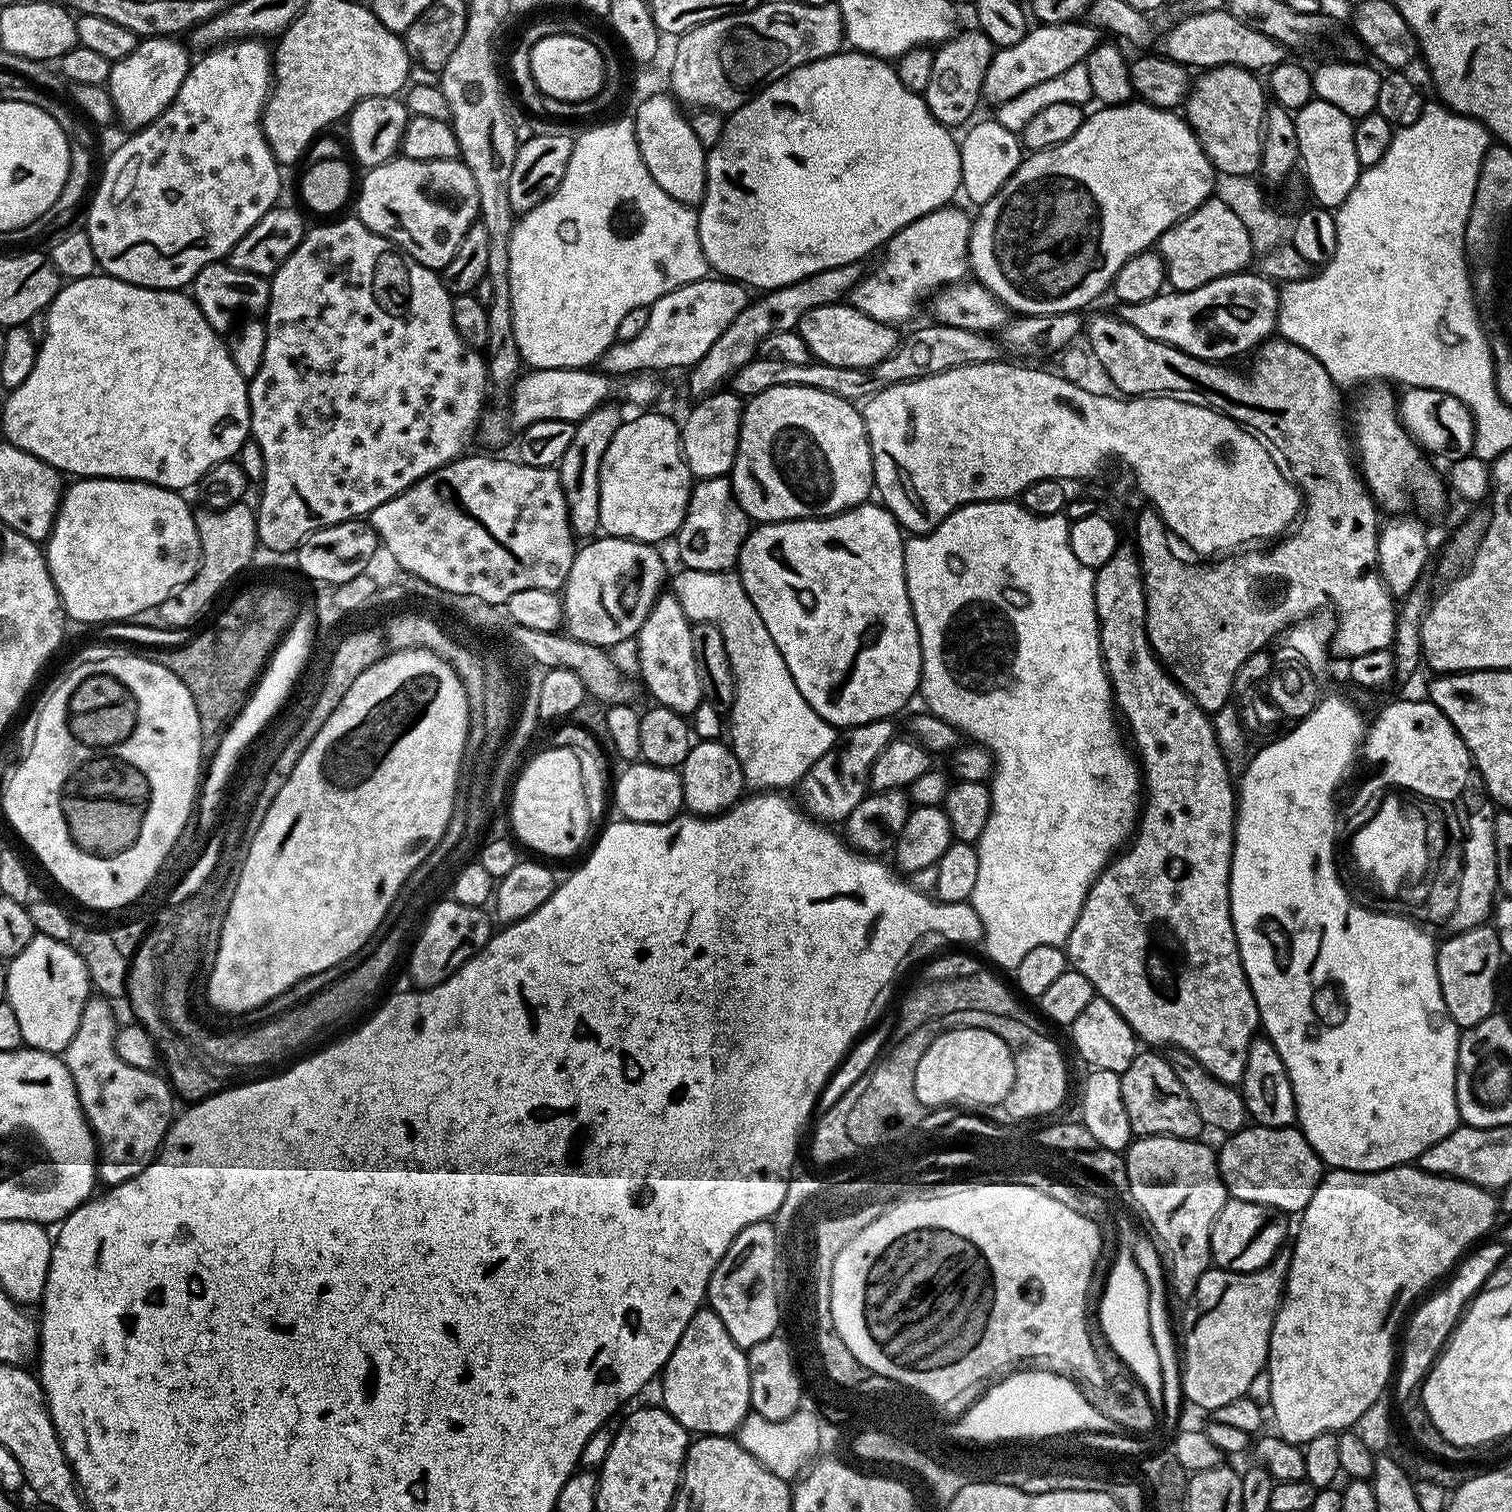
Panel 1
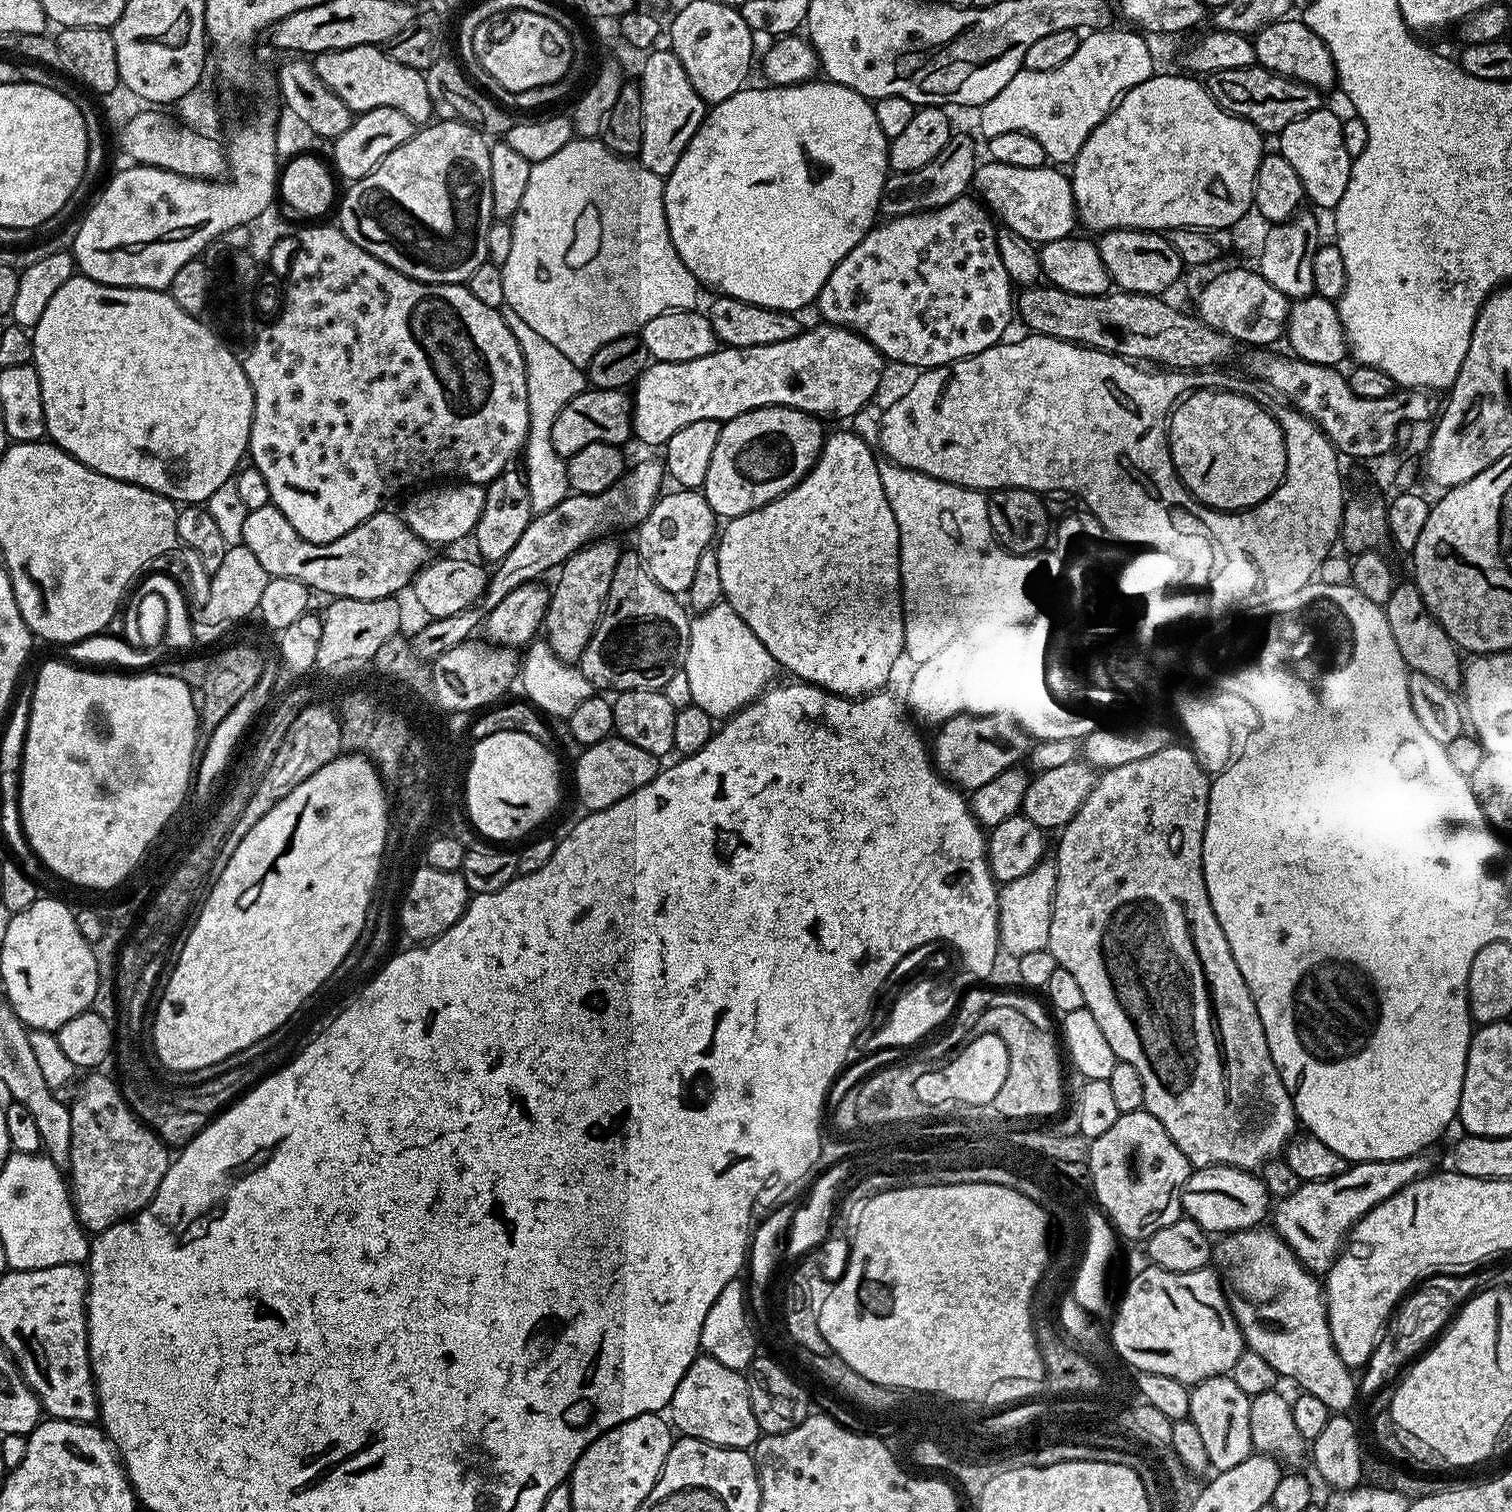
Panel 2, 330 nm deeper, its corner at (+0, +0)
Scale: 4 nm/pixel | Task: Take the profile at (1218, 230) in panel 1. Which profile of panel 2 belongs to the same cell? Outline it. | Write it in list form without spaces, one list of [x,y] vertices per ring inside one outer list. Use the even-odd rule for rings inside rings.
[[[1119,228],[1103,233],[1098,247],[1102,254],[1102,264],[1106,266],[1108,277],[1122,292],[1140,292],[1142,295],[1164,294],[1168,287],[1186,268],[1185,262],[1174,250],[1167,235],[1150,232],[1143,228]]]

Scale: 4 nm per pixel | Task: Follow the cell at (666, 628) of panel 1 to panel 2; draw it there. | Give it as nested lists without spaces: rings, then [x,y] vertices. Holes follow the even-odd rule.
[[[625,551],[621,555],[618,566],[614,570],[614,578],[610,582],[610,590],[608,591],[608,597],[604,603],[604,613],[600,615],[600,620],[596,624],[594,634],[590,638],[590,642],[586,646],[586,650],[580,656],[578,661],[578,667],[582,674],[586,674],[586,678],[592,684],[593,689],[596,690],[608,690],[604,688],[613,688],[613,693],[619,694],[622,692],[629,692],[630,690],[642,690],[643,688],[655,688],[657,690],[663,690],[666,686],[666,682],[670,682],[670,674],[674,674],[683,665],[686,654],[688,653],[688,639],[690,638],[690,612],[683,603],[678,601],[677,593],[667,592],[662,590],[662,586],[658,586],[658,582],[654,582],[654,578],[651,574],[644,569],[643,562],[640,561],[639,555],[635,551]]]

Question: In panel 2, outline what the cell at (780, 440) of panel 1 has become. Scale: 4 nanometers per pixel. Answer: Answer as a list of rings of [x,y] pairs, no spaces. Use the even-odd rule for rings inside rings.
[[[782,406],[755,408],[746,414],[738,414],[733,420],[723,421],[718,446],[714,446],[710,470],[706,470],[706,482],[702,489],[706,502],[717,517],[731,518],[753,512],[790,491],[815,466],[820,456],[826,439],[826,431],[820,424],[823,423],[808,412]]]

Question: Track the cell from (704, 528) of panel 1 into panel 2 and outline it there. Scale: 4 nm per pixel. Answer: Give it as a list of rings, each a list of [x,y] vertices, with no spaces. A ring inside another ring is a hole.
[[[665,491],[646,518],[635,529],[636,545],[644,569],[662,586],[662,590],[677,594],[687,593],[694,579],[694,569],[702,550],[713,547],[718,536],[718,517],[706,502],[703,491]]]

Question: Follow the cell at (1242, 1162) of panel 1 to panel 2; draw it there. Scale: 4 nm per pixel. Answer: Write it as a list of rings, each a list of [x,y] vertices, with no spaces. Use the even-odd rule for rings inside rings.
[[[1222,1164],[1195,1169],[1188,1176],[1181,1196],[1185,1213],[1209,1234],[1231,1234],[1259,1227],[1267,1219],[1271,1204],[1272,1197],[1259,1175]]]

